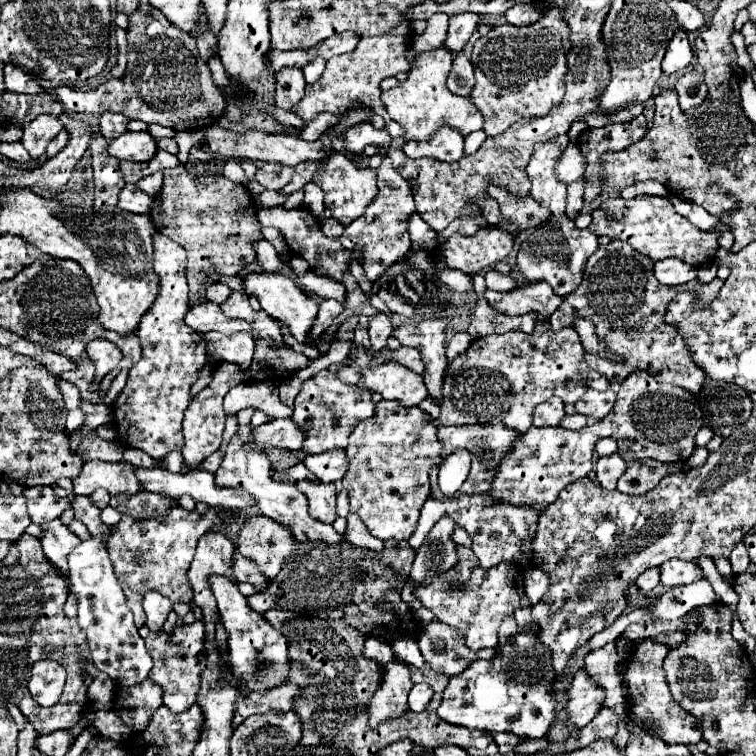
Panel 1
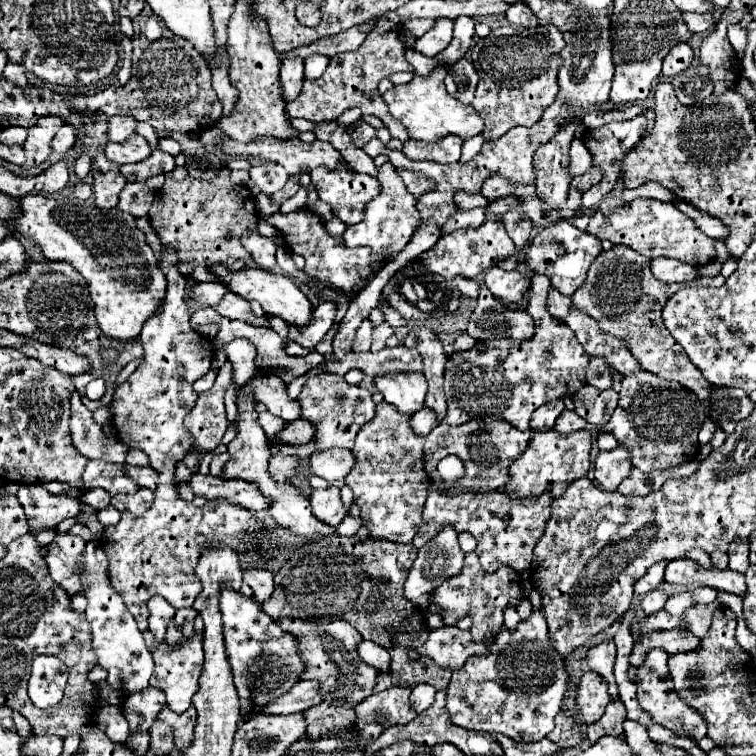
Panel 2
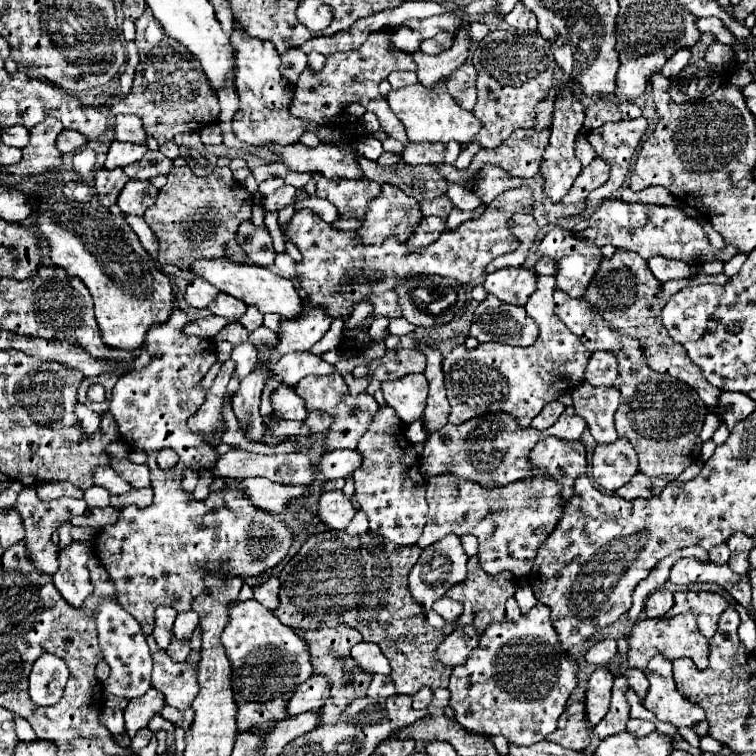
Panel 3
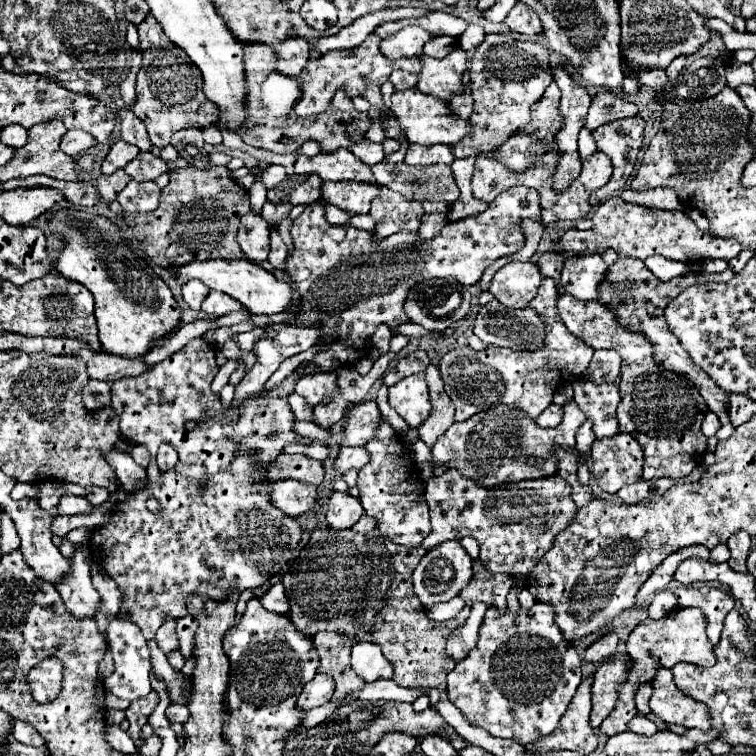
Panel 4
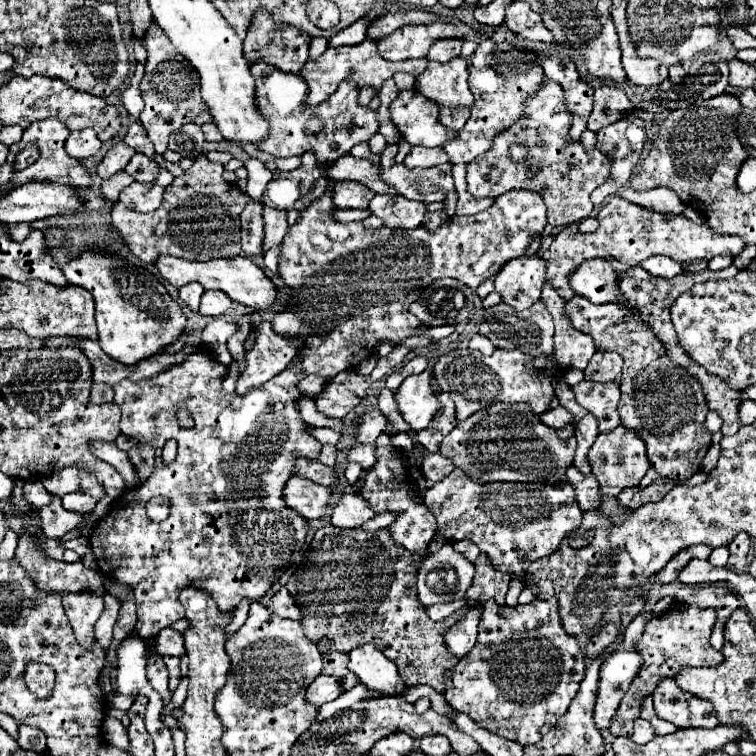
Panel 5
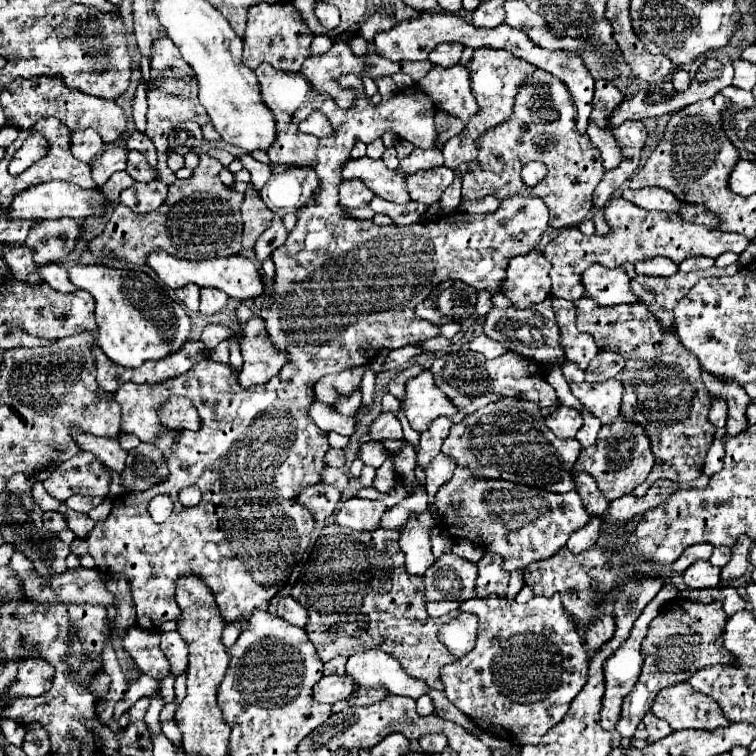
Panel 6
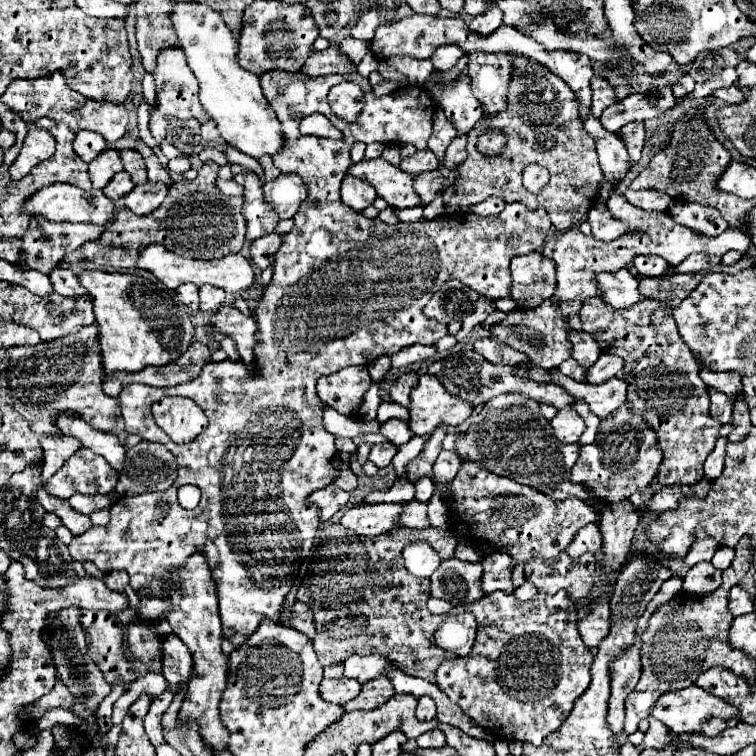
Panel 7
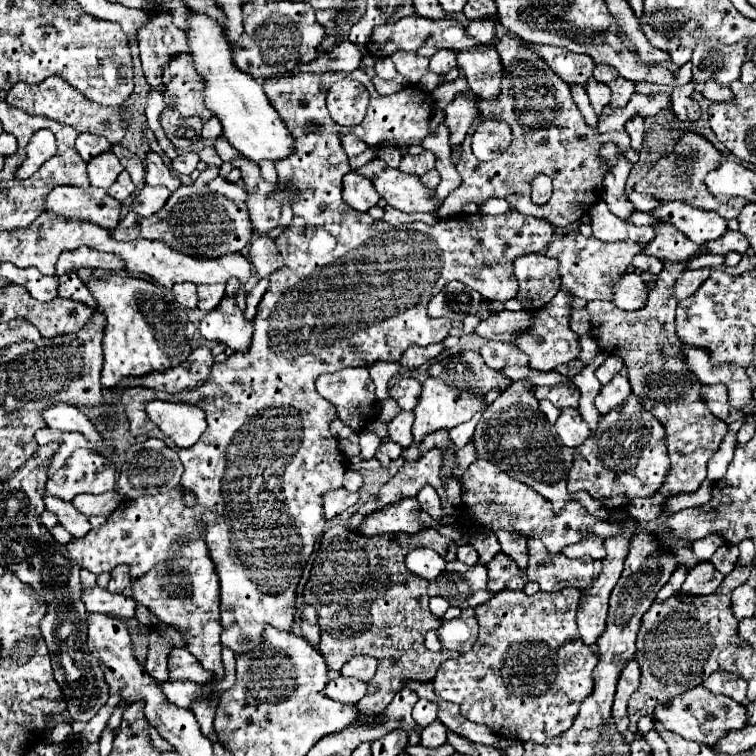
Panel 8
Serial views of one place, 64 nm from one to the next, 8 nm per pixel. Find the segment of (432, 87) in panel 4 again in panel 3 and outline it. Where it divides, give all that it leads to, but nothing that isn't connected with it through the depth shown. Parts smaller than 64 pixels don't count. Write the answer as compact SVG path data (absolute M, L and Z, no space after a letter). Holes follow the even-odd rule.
M464 22L454 38L454 46L434 58L426 58L422 52L412 54L416 66L418 66L418 80L422 86L432 88L438 82L446 82L456 68L460 68L466 62L468 56L468 22Z

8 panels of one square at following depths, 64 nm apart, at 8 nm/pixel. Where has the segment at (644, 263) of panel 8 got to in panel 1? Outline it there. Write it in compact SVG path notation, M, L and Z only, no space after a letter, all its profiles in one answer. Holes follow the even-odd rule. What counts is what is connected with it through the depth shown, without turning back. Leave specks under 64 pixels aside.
M664 258L654 262L654 276L668 286L680 286L696 278L696 268L678 260L678 258Z

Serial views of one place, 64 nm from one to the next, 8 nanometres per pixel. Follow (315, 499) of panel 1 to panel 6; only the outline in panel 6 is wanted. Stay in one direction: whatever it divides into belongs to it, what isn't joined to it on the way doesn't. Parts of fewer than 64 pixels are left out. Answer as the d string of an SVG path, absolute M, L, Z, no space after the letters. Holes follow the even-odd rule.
M350 498L336 514L336 524L352 528L356 532L374 532L376 528L380 528L380 518L386 510L388 506L384 502Z

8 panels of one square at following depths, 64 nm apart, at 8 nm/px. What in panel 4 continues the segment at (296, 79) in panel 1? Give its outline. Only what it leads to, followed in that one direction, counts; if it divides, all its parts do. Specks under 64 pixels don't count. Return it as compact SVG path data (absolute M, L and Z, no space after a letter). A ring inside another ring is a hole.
M286 38L274 52L278 70L286 76L298 76L308 62L308 42L304 38Z

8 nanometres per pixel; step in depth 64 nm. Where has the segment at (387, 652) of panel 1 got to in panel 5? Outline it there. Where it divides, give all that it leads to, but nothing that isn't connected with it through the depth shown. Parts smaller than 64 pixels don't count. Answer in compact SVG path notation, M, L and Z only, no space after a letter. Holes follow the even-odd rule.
M364 644L350 652L348 670L354 672L364 686L386 696L398 696L408 688L404 686L396 664L372 644Z

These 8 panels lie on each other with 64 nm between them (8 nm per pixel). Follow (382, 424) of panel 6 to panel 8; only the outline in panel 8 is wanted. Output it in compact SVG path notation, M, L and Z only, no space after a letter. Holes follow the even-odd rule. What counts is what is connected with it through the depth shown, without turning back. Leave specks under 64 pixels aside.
M400 412L390 424L390 440L398 442L402 448L408 448L412 442L412 422L414 422L414 412Z

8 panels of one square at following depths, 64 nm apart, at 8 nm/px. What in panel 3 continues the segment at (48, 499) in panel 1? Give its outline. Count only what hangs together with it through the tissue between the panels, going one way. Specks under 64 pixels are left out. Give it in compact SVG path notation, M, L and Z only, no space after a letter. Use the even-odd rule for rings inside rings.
M24 488L18 496L18 502L14 504L14 510L18 510L18 514L22 514L22 524L24 524L24 542L26 542L26 556L34 562L36 570L44 572L44 574L54 574L54 570L58 570L58 546L50 544L50 536L54 530L58 530L60 524L68 522L74 516L80 516L86 512L86 502L84 498L56 498L52 502L42 502L36 496L34 488Z

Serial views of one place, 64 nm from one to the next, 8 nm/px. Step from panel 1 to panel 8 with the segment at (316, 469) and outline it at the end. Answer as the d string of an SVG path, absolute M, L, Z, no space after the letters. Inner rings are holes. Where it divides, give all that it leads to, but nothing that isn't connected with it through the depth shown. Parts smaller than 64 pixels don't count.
M390 440L380 444L380 448L376 452L376 458L380 460L382 466L390 466L390 462L394 462L400 456L402 456L402 446L398 446L396 442L390 442Z

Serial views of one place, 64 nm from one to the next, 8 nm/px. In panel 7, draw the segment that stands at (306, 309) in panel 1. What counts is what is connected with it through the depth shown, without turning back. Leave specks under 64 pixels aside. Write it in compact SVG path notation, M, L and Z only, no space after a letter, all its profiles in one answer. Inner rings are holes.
M150 244L150 246L144 246L138 254L138 260L136 260L136 268L140 270L148 270L152 272L166 288L178 288L180 284L184 282L192 282L196 286L204 286L204 284L212 284L212 286L218 286L226 292L244 292L252 286L254 282L254 270L252 270L252 264L248 262L246 256L242 256L240 252L238 254L226 254L218 260L194 260L194 258L182 258L182 256L176 256L172 254L170 250L166 250L164 246L158 246L158 244Z

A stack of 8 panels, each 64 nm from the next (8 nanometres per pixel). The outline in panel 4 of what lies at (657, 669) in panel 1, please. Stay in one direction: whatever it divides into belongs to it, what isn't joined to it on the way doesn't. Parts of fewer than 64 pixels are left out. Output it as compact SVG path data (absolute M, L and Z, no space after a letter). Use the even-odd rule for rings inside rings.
M658 668L652 688L654 694L650 698L650 708L658 718L686 728L700 728L700 730L712 728L708 706L682 694L672 680L672 670Z

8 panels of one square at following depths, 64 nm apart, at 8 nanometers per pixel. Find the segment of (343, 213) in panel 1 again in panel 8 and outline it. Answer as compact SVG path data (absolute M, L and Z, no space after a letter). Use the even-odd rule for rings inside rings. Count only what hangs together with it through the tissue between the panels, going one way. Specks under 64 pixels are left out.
M348 172L344 176L344 200L358 212L368 212L380 200L372 182L360 174Z

